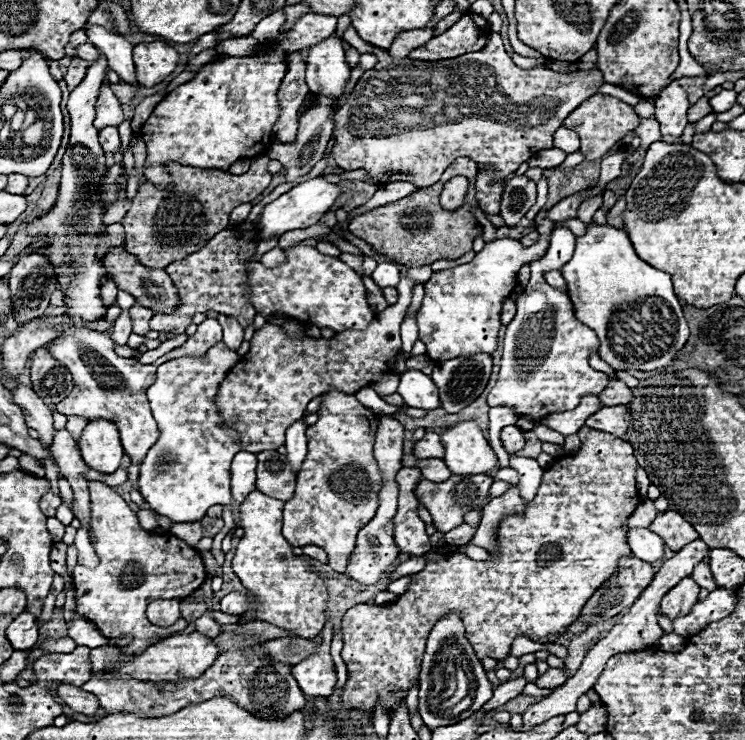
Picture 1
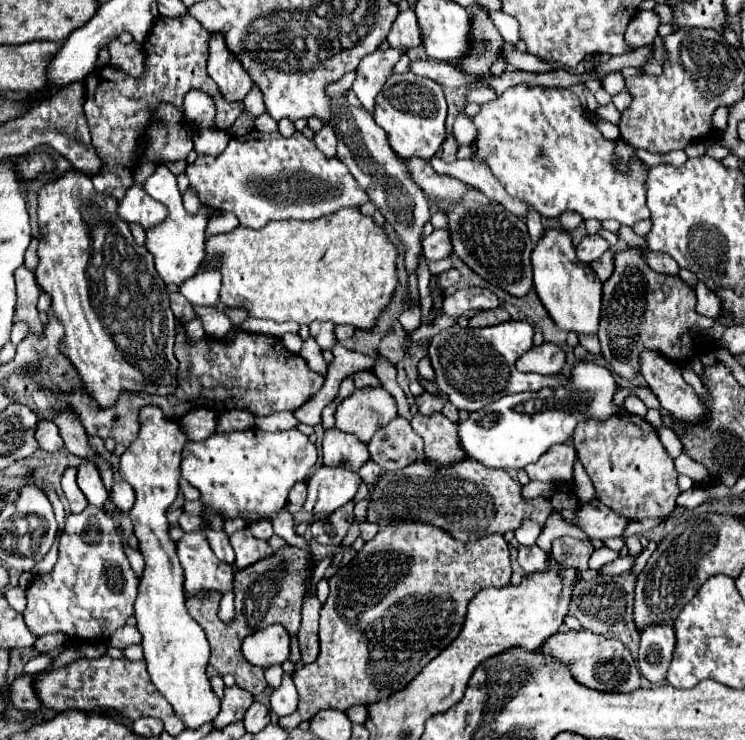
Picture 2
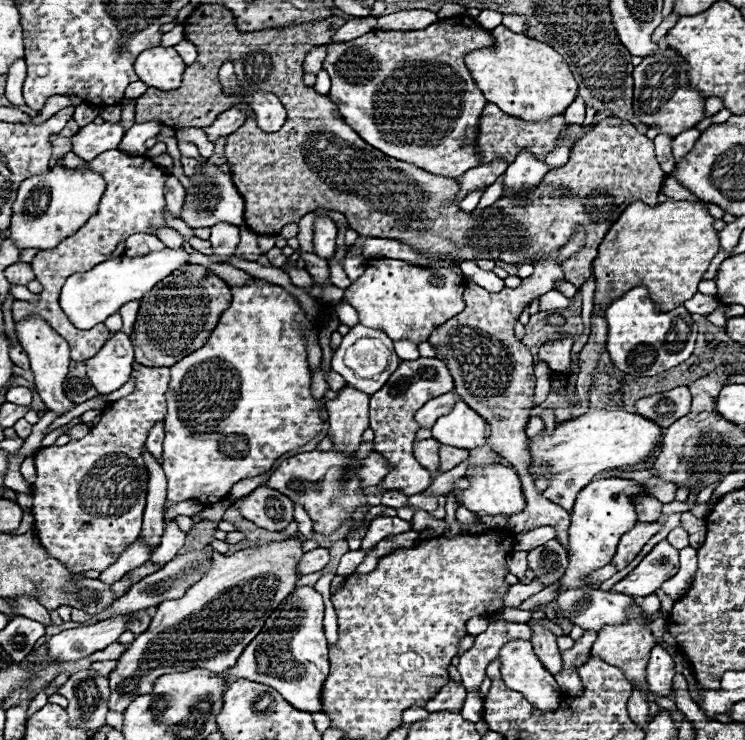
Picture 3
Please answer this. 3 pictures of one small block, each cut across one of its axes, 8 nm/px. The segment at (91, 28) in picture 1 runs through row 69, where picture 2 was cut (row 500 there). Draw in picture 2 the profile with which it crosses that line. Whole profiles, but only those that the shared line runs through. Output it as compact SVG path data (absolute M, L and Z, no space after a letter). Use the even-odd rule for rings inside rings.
M124 480L114 482L114 486L112 486L112 498L110 500L112 500L112 504L114 504L116 510L130 512L130 508L134 506L134 490Z

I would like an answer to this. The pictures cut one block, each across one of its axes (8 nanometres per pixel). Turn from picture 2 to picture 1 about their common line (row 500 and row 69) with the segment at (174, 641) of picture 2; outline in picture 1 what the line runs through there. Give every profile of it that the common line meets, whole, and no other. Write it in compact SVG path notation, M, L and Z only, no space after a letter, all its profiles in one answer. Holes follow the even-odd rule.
M142 42L134 46L134 64L136 80L140 86L154 86L162 82L178 62L178 54L166 42Z

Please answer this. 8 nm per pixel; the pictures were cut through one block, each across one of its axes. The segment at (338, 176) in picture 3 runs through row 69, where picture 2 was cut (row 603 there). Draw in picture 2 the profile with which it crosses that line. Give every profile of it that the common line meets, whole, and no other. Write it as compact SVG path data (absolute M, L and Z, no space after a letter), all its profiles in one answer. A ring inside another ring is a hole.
M284 546L274 556L258 560L256 564L236 570L234 578L234 594L236 594L236 616L230 624L222 622L218 616L220 594L218 592L204 592L186 602L188 612L196 622L204 628L206 638L210 642L210 662L208 662L208 676L236 676L236 684L252 684L252 694L260 694L268 688L264 680L264 670L260 666L252 666L242 656L242 640L270 624L282 624L292 640L292 648L298 650L298 630L302 622L302 596L304 596L304 578L308 576L306 570L306 552Z

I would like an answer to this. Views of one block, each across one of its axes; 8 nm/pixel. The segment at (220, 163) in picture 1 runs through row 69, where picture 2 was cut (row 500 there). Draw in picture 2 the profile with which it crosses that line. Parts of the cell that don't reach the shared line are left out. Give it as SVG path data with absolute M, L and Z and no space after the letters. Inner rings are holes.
M250 428L232 434L212 434L202 442L186 442L182 450L182 478L188 480L194 488L200 490L202 502L208 508L208 516L220 514L224 518L236 518L240 512L260 512L260 514L274 514L286 506L290 488L300 482L308 480L318 460L316 446L298 430L286 432L262 432L260 428Z

